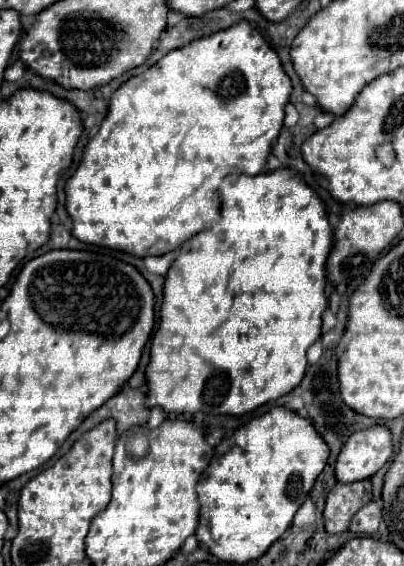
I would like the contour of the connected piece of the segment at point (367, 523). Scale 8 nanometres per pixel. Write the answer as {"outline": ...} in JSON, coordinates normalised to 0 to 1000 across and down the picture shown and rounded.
{"outline":[[[916,885],[906,896],[876,910],[866,924],[871,942],[901,942],[901,945],[926,945],[936,938],[936,928],[946,924],[946,889],[941,885]]]}

